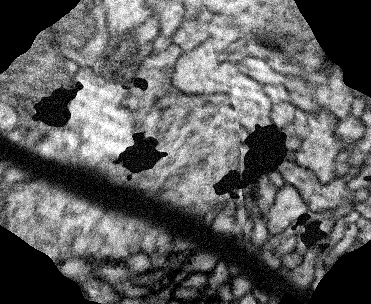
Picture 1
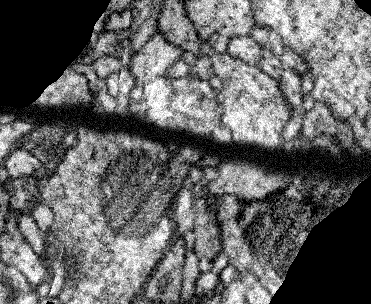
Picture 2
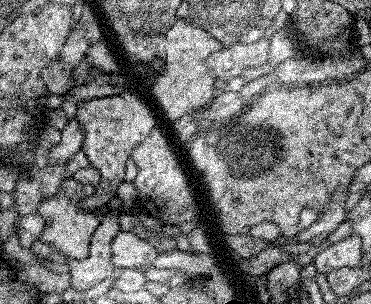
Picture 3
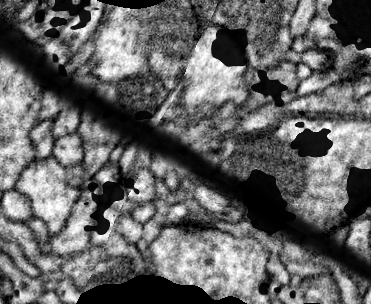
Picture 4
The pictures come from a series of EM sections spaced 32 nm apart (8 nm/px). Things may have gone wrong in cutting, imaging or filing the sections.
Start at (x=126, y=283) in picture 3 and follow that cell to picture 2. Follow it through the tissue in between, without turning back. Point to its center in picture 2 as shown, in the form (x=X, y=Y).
(x=103, y=67)

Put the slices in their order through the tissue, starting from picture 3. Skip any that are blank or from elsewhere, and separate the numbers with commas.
3, 1, 4, 2

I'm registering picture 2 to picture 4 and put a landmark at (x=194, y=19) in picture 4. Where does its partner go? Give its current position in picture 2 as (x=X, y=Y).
(x=329, y=203)

